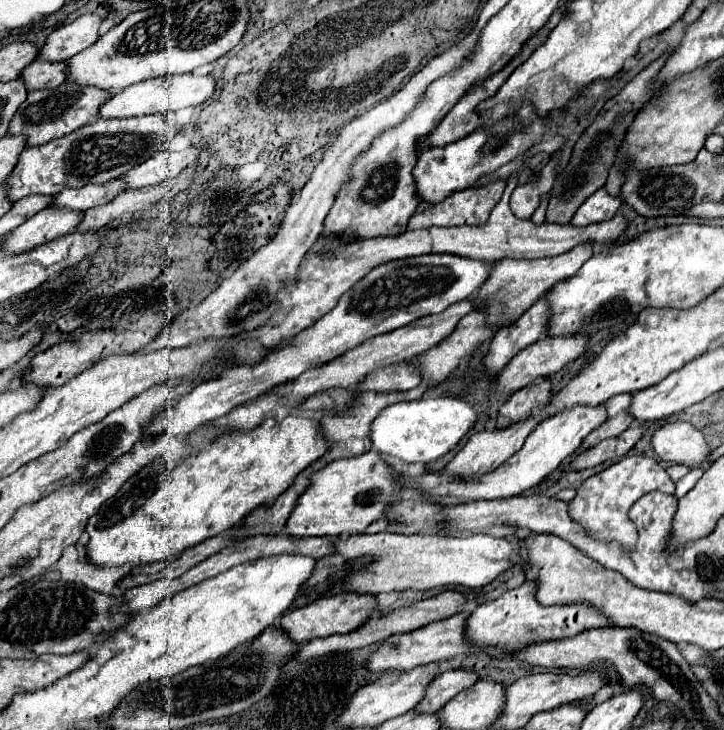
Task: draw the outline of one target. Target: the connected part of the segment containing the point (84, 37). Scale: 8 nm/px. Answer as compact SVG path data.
M82 15L68 25L60 25L50 33L38 59L66 61L74 57L76 53L84 51L86 47L98 41L100 25L102 25L102 17L98 15Z

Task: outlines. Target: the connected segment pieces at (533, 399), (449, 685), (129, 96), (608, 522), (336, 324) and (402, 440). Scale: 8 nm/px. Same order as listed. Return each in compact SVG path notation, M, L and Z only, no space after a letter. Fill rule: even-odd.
M544 379L544 381L538 381L534 385L528 385L520 391L516 391L502 407L500 407L500 413L498 413L498 419L496 419L496 427L508 427L516 421L522 421L530 415L530 411L534 407L542 407L550 401L550 381Z
M456 669L456 671L446 671L438 675L426 689L426 697L422 703L416 707L418 713L432 713L444 707L452 697L456 697L460 691L472 687L478 681L478 673L466 671L466 669Z
M178 73L178 75L164 75L146 79L144 83L136 83L126 87L124 91L110 97L100 107L100 117L104 119L118 119L118 117L134 117L134 115L150 115L150 113L166 113L178 111L184 107L202 105L208 101L216 91L216 79L212 75L194 75L194 73Z
M628 455L580 485L578 495L570 501L570 515L594 539L618 541L624 551L630 551L636 545L638 533L634 523L628 519L628 512L636 499L650 491L674 493L674 481L668 477L666 469L656 459L644 455Z
M434 253L382 263L366 277L362 277L350 291L346 291L338 305L322 319L318 319L318 323L310 325L306 331L300 331L290 347L274 351L274 355L266 355L266 363L258 363L258 367L232 367L230 371L226 371L226 375L200 383L192 393L184 395L172 407L172 411L154 417L154 421L144 429L144 437L162 433L166 429L176 435L192 433L196 427L230 413L236 405L252 401L280 383L296 379L306 369L318 367L318 363L336 359L338 355L350 351L352 347L358 347L370 337L404 327L414 319L442 313L446 307L478 291L480 285L486 281L490 269L492 263L486 261Z
M422 397L382 409L370 425L370 441L372 449L380 455L398 457L406 463L430 463L446 455L474 423L476 413L466 401L454 397Z

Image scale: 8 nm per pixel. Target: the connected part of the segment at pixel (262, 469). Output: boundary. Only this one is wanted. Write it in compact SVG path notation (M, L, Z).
M288 415L284 421L266 419L260 427L250 433L230 433L218 439L212 437L208 427L202 427L190 435L190 441L200 449L198 455L186 459L174 473L168 473L162 461L154 461L144 467L140 473L132 475L114 497L110 497L100 511L88 521L86 533L90 541L86 545L88 561L94 567L124 567L124 565L142 565L154 563L162 559L172 559L180 555L184 549L194 547L210 537L216 537L232 527L236 527L248 513L258 507L270 505L290 483L294 475L304 471L310 463L324 455L328 449L322 443L322 435L318 433L318 423L312 419L300 419Z

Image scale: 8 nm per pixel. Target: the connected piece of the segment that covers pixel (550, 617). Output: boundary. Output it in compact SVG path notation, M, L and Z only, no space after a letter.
M524 581L520 587L508 589L492 601L480 603L468 619L468 629L466 629L468 641L476 643L478 647L486 647L486 645L502 647L502 649L506 647L504 649L506 653L514 653L530 643L574 637L584 629L612 625L612 621L602 611L598 611L592 605L586 605L586 601L544 607L536 599L536 589L538 589L536 581Z

